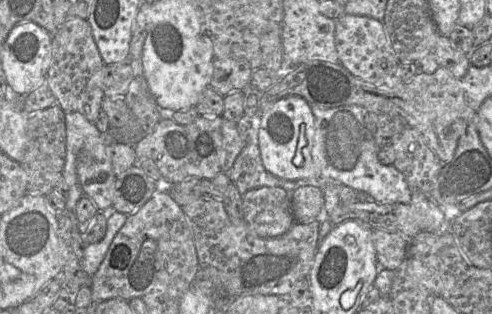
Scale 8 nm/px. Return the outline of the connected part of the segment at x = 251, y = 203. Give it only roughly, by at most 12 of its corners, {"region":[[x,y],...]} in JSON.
{"region":[[255,188],[242,198],[244,221],[259,237],[295,223],[291,195]]}

